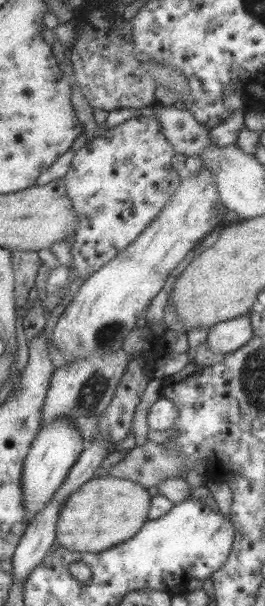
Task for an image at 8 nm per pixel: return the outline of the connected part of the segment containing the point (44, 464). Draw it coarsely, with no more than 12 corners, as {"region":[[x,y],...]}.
{"region":[[71,420],[42,425],[19,479],[27,523],[85,448]]}

